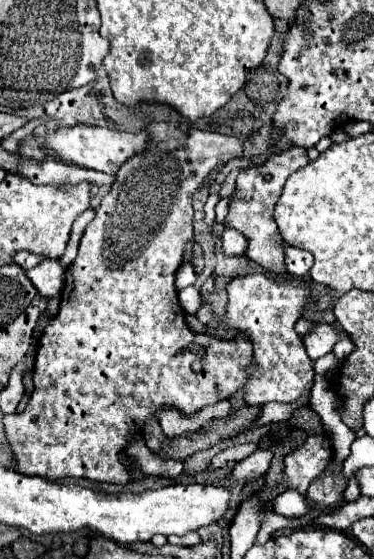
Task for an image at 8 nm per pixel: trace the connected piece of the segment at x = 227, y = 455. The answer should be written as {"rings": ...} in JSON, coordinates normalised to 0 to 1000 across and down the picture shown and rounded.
{"rings":[[[650,792],[650,796],[618,796],[607,803],[596,803],[591,810],[580,810],[564,825],[570,835],[602,835],[612,828],[639,828],[650,821],[660,821],[671,810],[682,810],[690,803],[687,792]]]}

